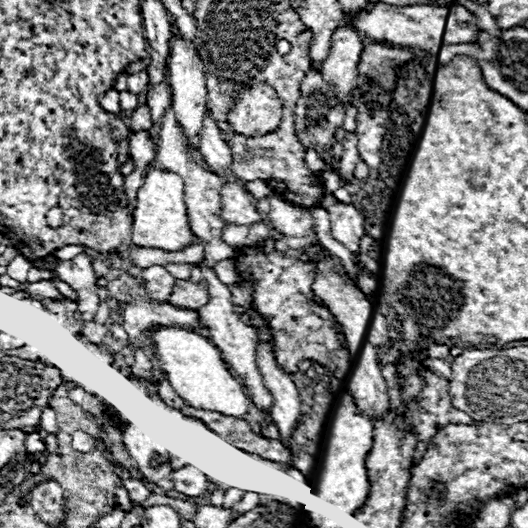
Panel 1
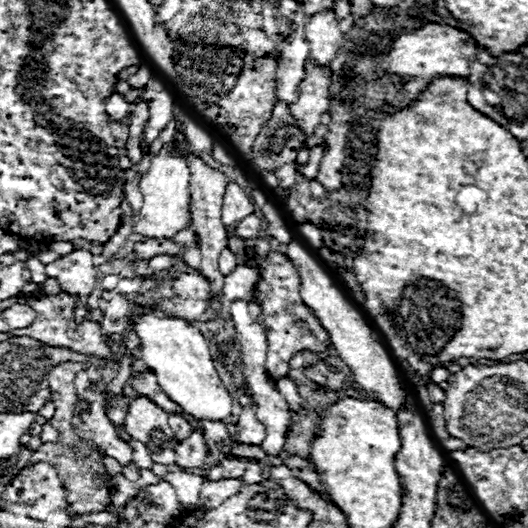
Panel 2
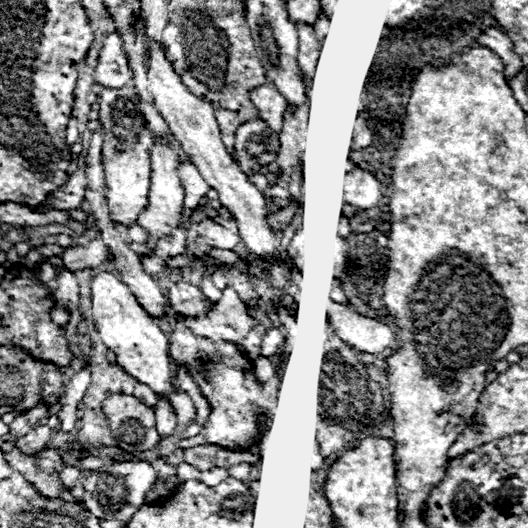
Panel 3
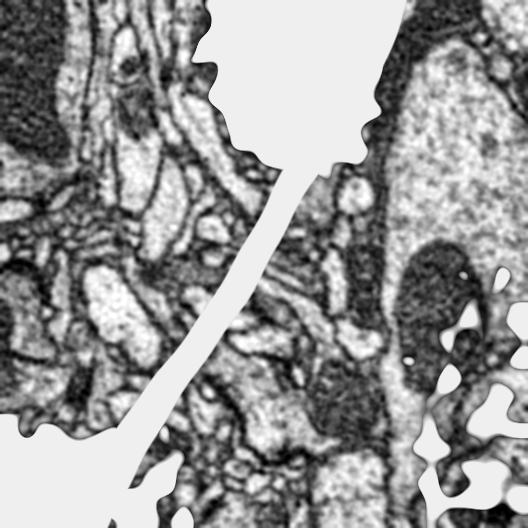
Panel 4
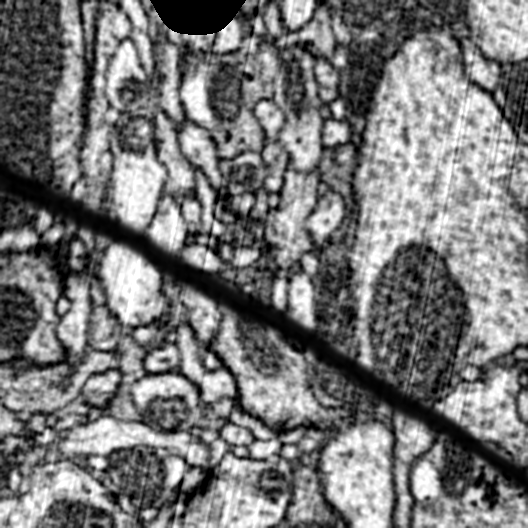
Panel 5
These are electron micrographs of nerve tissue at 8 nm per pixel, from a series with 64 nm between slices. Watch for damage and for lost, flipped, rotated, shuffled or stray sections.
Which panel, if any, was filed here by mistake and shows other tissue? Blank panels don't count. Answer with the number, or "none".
none

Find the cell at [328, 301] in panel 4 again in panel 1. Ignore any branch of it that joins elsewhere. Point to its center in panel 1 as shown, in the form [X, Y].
[347, 225]

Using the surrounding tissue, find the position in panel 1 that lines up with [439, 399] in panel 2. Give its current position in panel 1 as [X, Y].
[442, 375]

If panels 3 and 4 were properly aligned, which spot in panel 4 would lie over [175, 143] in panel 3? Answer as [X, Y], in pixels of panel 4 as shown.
[181, 140]

